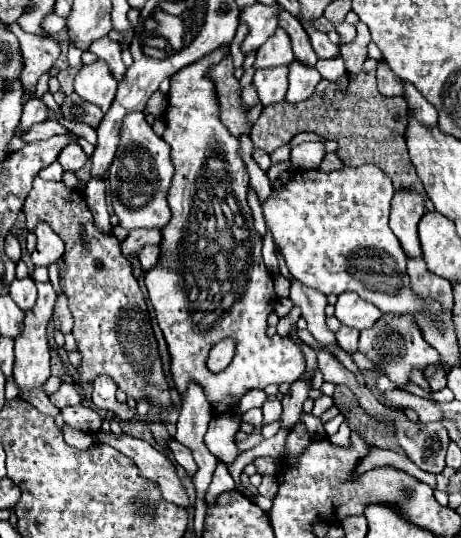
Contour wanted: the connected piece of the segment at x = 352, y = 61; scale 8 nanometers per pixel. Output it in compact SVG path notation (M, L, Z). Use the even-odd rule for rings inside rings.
M363 22L357 24L357 38L351 44L341 46L341 58L345 60L345 68L349 74L361 72L361 66L367 58L367 44L371 42L369 30L365 28Z

